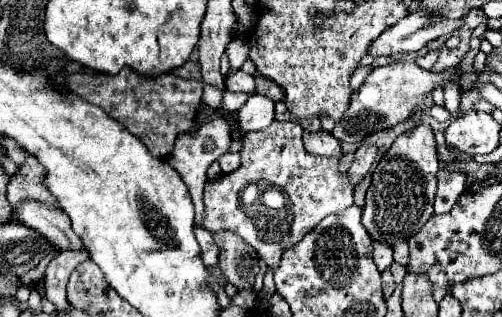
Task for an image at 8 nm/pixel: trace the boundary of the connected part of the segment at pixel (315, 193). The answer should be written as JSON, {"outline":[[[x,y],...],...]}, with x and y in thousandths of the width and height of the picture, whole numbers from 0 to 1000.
{"outline":[[[546,379],[534,410],[486,423],[478,492],[482,517],[474,536],[438,549],[430,568],[410,574],[402,713],[418,732],[446,719],[466,726],[514,795],[514,808],[538,845],[550,845],[558,808],[578,776],[594,770],[641,688],[681,669],[685,656],[705,644],[705,580],[689,543],[673,543],[673,498],[614,486],[602,454],[602,397],[594,385]]]}

